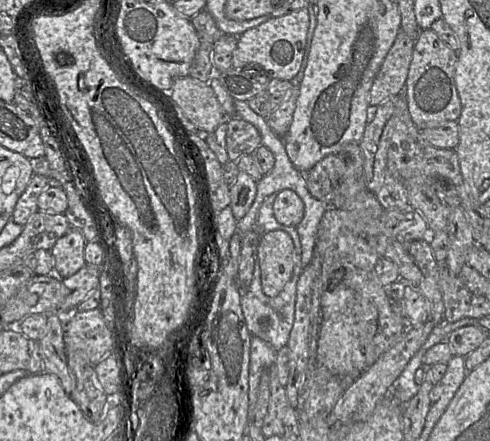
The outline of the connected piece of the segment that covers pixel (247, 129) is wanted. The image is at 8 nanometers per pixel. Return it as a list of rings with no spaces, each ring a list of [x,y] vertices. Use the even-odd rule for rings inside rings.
[[[238,117],[229,118],[226,130],[226,150],[228,159],[236,162],[242,155],[253,154],[261,143],[257,128]]]

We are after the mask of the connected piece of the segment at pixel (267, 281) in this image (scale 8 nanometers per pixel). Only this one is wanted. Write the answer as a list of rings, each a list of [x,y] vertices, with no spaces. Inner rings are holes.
[[[273,230],[262,234],[256,249],[261,286],[265,295],[278,296],[294,268],[294,243],[288,233]]]

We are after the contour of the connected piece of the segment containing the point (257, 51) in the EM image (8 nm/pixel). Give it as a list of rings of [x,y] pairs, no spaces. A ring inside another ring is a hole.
[[[307,8],[272,17],[239,36],[232,56],[232,68],[254,69],[270,79],[291,81],[300,71],[310,18]]]

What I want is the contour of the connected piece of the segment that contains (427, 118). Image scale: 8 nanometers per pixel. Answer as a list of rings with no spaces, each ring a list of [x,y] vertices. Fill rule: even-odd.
[[[433,30],[419,32],[404,87],[409,114],[418,129],[459,119],[462,106],[454,78],[457,59],[457,52]]]

